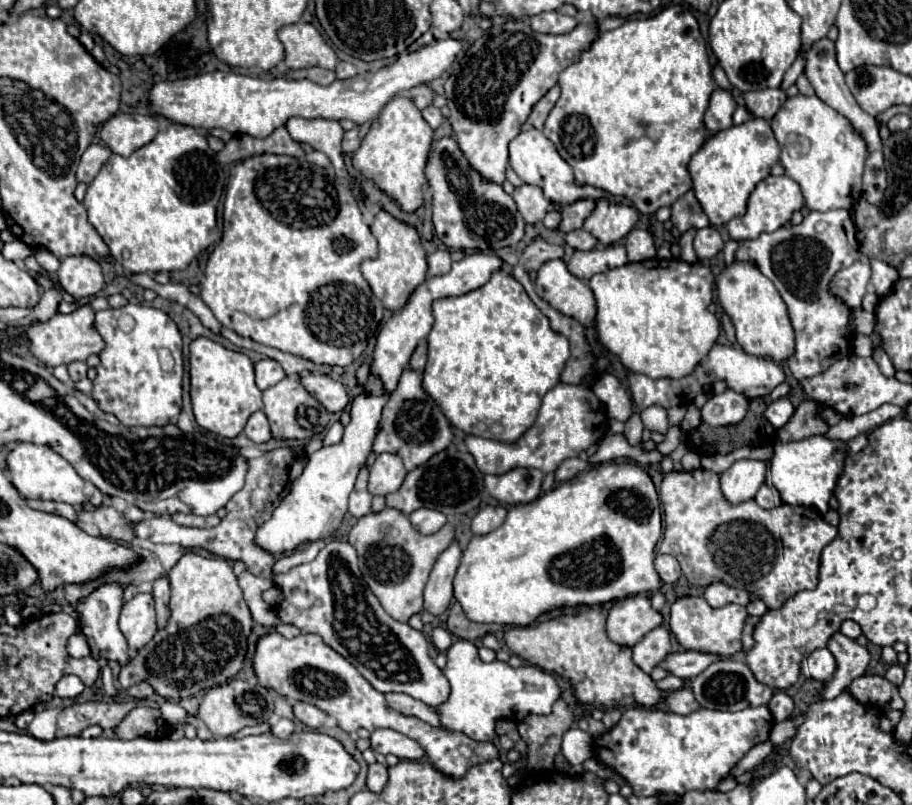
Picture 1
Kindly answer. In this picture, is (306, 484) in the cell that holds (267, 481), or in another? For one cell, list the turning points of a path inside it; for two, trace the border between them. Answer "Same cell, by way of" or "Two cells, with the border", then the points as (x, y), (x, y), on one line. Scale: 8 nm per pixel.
Two cells, with the border (308, 457), (308, 463), (305, 469), (303, 469), (303, 473), (301, 473), (298, 479), (291, 479), (288, 495), (275, 510)

